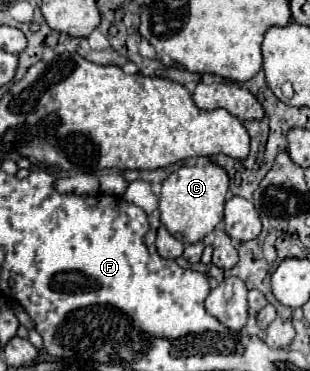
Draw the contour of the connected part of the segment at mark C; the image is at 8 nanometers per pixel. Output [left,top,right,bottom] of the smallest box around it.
[160,163,228,243]

